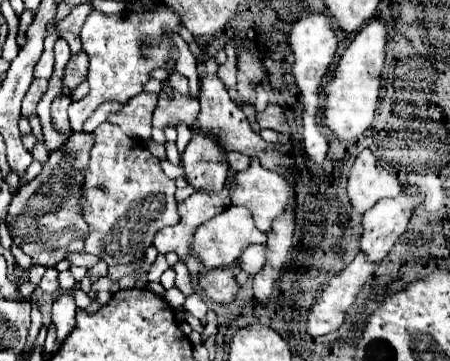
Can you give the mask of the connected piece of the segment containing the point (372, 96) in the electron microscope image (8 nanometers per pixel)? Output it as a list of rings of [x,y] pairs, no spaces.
[[[372,19],[366,27],[362,27],[360,33],[356,33],[352,43],[346,47],[332,73],[332,79],[324,87],[326,105],[322,123],[334,133],[336,141],[340,143],[350,143],[358,139],[372,125],[380,95],[380,73],[386,55],[384,47],[386,47],[386,25],[378,19]]]

